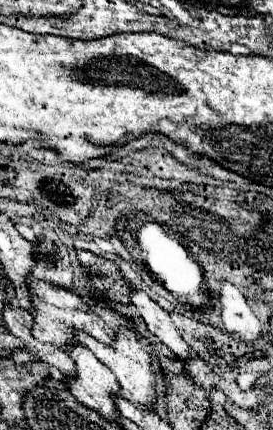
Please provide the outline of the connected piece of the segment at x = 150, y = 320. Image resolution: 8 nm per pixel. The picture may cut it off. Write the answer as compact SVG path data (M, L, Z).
M130 285L130 301L138 309L138 313L144 317L150 333L156 335L164 345L168 345L178 355L178 359L186 361L190 357L190 347L178 335L168 311L162 309L156 301L152 301L142 289L136 289L132 285Z

